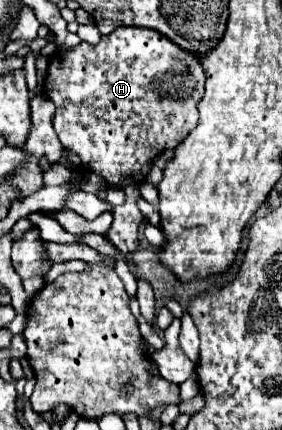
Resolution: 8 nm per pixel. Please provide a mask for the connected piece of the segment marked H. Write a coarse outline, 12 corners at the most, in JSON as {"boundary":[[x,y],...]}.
{"boundary":[[152,29],[48,57],[82,173],[142,185],[198,123],[204,69]]}

